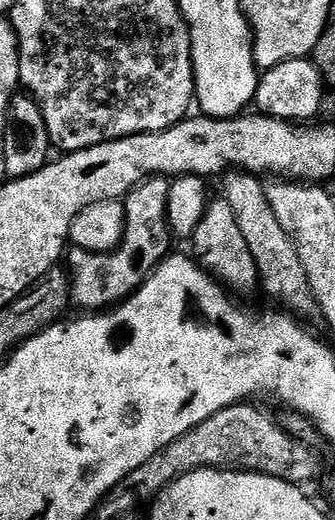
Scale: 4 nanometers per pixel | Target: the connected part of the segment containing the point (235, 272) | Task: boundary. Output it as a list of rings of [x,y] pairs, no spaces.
[[[219,197],[212,200],[208,206],[201,223],[197,225],[197,231],[191,238],[194,258],[213,277],[217,278],[224,286],[235,295],[239,293],[251,293],[260,284],[259,268],[256,267],[249,245],[241,232],[237,219],[226,198]]]

